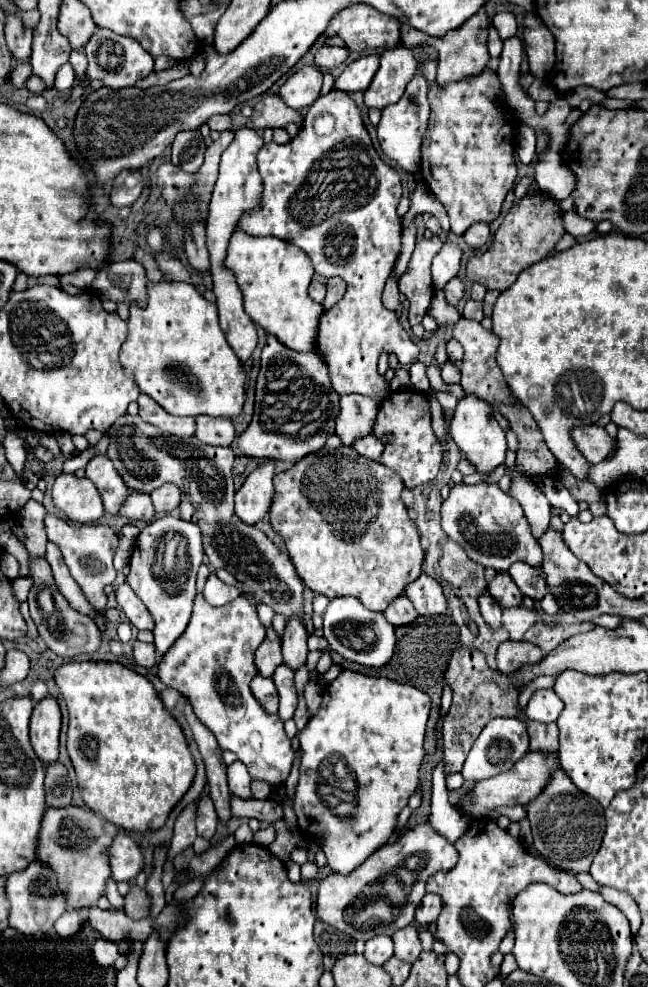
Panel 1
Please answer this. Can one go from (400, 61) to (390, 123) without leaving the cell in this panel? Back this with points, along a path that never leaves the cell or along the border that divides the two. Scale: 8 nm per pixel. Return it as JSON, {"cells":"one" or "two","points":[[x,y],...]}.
{"cells":"two","points":[[382,111],[388,105],[396,104],[402,98],[408,83],[416,72],[419,59]]}

